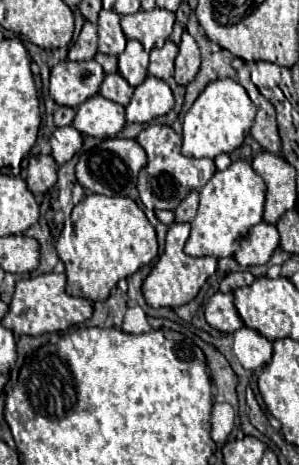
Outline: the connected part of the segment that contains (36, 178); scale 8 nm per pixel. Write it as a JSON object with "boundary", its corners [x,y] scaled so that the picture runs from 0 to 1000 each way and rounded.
{"boundary":[[[117,335],[97,344],[90,361],[90,400],[110,417],[157,413],[191,387],[191,353],[177,335]]]}

